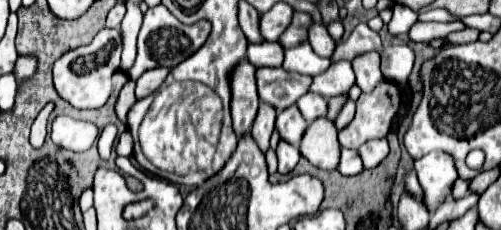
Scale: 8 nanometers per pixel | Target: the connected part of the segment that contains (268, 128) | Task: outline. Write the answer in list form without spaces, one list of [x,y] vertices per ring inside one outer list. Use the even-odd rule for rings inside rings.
[[[260,102],[260,108],[258,108],[258,116],[252,124],[252,136],[256,140],[256,144],[260,146],[262,152],[268,150],[270,146],[270,134],[274,130],[274,122],[276,122],[276,108],[274,106],[268,106],[266,102]]]

